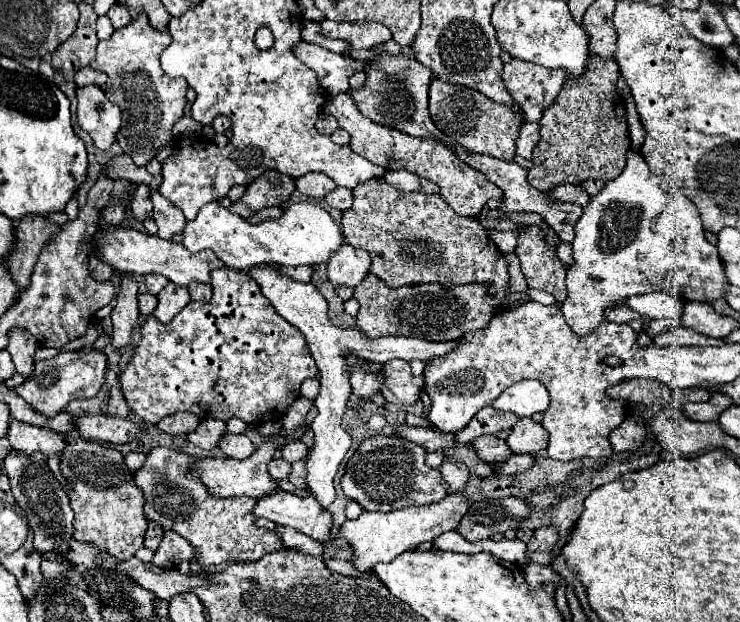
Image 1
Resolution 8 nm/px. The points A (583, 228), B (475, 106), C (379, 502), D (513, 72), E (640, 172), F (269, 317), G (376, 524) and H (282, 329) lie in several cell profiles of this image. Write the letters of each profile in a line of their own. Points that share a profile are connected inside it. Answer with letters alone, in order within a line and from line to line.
A E
B
C
D
F H
G

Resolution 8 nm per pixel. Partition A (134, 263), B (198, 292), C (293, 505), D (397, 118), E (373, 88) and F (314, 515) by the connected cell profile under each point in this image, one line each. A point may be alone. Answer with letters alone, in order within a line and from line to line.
A
B
C F
D E

